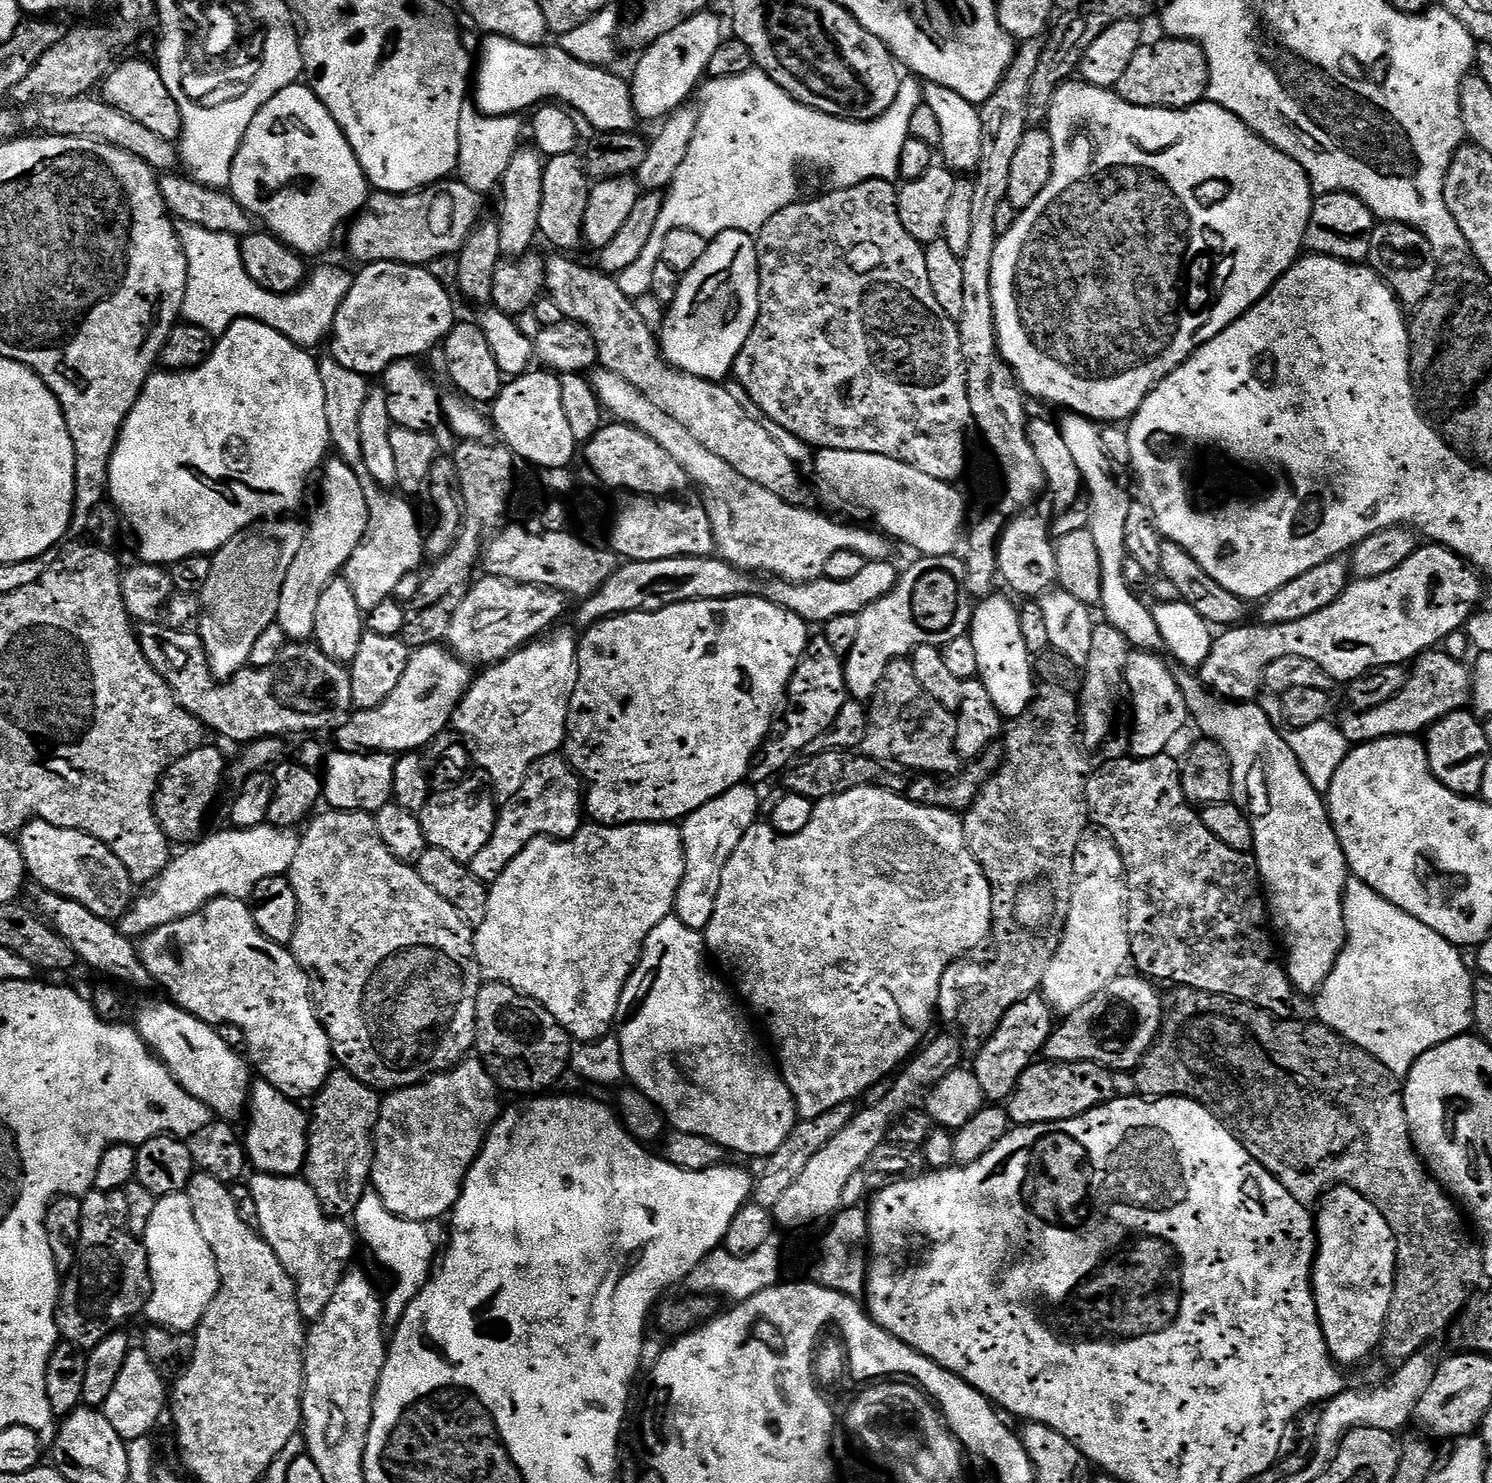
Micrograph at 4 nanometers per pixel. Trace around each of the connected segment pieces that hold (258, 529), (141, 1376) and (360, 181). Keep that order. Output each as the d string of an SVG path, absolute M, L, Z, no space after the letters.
M269 518L259 521L250 528L243 528L230 542L226 542L217 552L211 553L208 573L204 584L198 590L198 635L204 649L207 667L217 681L227 681L248 664L250 650L262 634L262 630L276 623L278 598L282 592L282 582L294 558L304 547L306 528L292 518Z
M133 1347L132 1353L126 1358L126 1366L122 1366L122 1374L118 1374L118 1382L114 1382L114 1390L110 1390L110 1398L106 1398L102 1409L104 1416L118 1430L118 1434L131 1442L149 1435L152 1427L160 1420L160 1415L165 1415L166 1405L170 1400L170 1392L164 1389L164 1380L161 1369L148 1355L143 1347Z
M307 83L286 86L254 118L242 146L232 160L230 191L233 198L257 221L265 224L271 235L305 258L324 252L332 244L340 224L347 225L363 208L370 195L368 177L344 137L344 131L334 122L330 110L312 92Z

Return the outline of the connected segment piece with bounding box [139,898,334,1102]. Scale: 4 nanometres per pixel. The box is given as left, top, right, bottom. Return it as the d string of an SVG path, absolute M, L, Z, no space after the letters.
M211 900L202 910L149 932L139 949L153 981L172 995L169 997L179 1008L207 1024L233 1024L246 1034L251 1067L263 1083L274 1086L282 1095L297 1102L303 1101L303 1096L315 1097L324 1087L334 1071L334 1057L330 1038L316 1015L308 976L285 945L270 942L270 938L260 933L252 909L244 900Z

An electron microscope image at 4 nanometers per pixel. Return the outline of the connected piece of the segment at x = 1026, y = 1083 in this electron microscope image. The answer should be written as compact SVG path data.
M1084 1060L1073 1064L1034 1062L1020 1075L1016 1089L1006 1101L1009 1121L1016 1126L1053 1124L1086 1114L1117 1095L1115 1078L1109 1069L1100 1064L1087 1064Z

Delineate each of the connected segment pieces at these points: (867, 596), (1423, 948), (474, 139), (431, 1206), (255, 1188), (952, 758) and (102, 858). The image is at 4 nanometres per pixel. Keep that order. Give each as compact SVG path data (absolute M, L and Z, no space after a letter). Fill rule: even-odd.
M887 560L866 562L861 572L854 578L846 578L846 582L832 580L826 575L821 576L819 580L811 580L805 584L789 584L786 580L772 578L762 589L762 595L765 600L774 602L778 607L798 614L798 618L802 618L805 624L823 626L830 622L830 618L842 618L842 614L859 616L864 609L878 602L878 598L888 594L895 586L898 575L898 568L894 565L895 563Z
M1355 878L1344 887L1344 939L1344 949L1334 970L1330 970L1330 978L1315 993L1315 1019L1334 1027L1362 1050L1370 1050L1396 1076L1407 1077L1418 1057L1442 1042L1465 1035L1473 1027L1474 976L1468 973L1468 964L1460 957L1461 949Z
M466 110L459 119L459 179L475 192L488 194L499 185L510 158L520 146L522 134L521 120L515 116L488 116L478 110Z
M468 1058L423 1084L398 1088L383 1097L370 1184L386 1202L386 1210L407 1220L440 1220L451 1213L466 1174L502 1111L499 1095L487 1068L479 1059Z
M256 1172L253 1177L247 1181L247 1186L258 1206L261 1222L258 1231L296 1281L298 1306L305 1321L315 1322L326 1306L330 1306L340 1281L349 1271L348 1263L356 1252L356 1244L358 1248L357 1237L349 1225L348 1228L344 1225L347 1223L343 1219L325 1210L307 1180L265 1172Z
M904 658L892 663L884 671L880 687L876 689L870 703L867 705L867 708L869 707L868 724L866 720L866 736L868 732L868 741L865 742L864 748L862 748L863 755L867 756L869 760L883 762L885 765L895 766L900 770L913 768L913 773L916 774L937 774L936 772L955 773L958 768L958 765L956 765L958 757L954 751L953 733L949 729L948 732L944 729L944 724L940 721L939 714L931 712L928 709L927 702L929 703L920 691L920 684L916 681L916 675L911 663Z
M34 819L20 829L18 843L24 855L27 875L31 879L33 876L43 891L82 902L82 906L98 914L98 918L113 922L120 921L132 907L134 885L130 870L126 870L122 858L118 858L118 854L98 838Z

